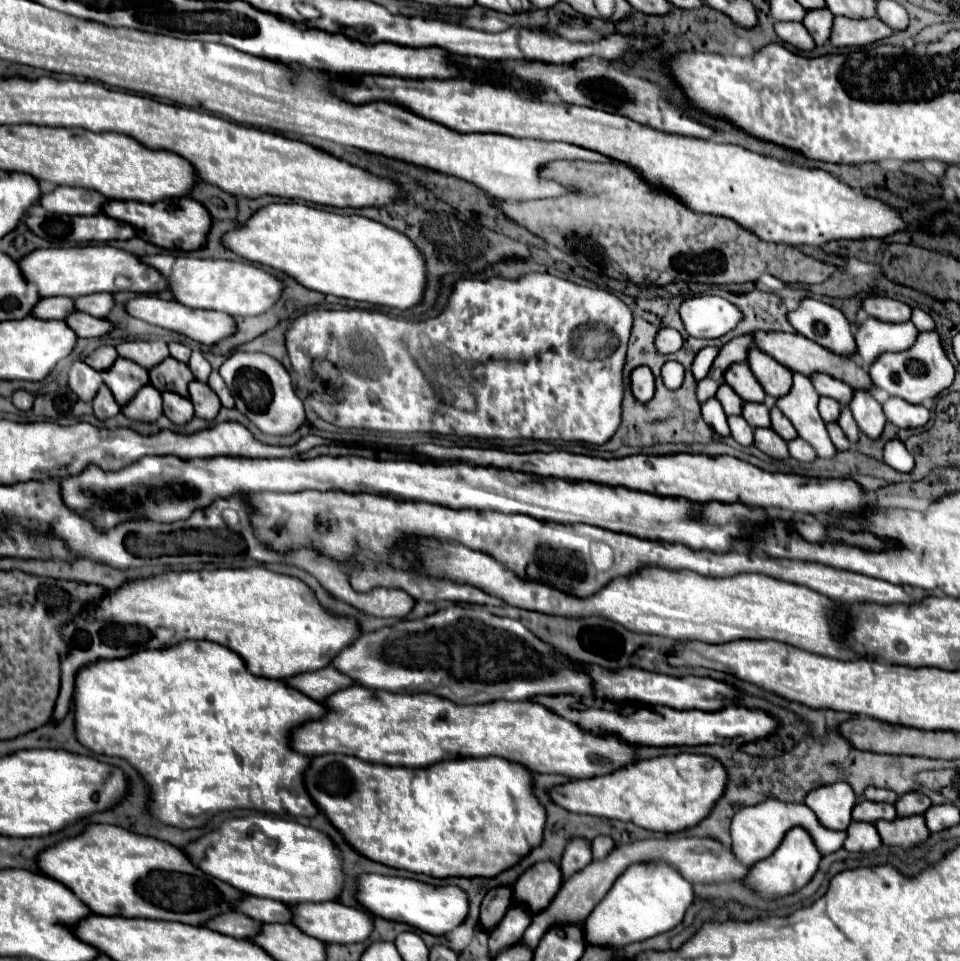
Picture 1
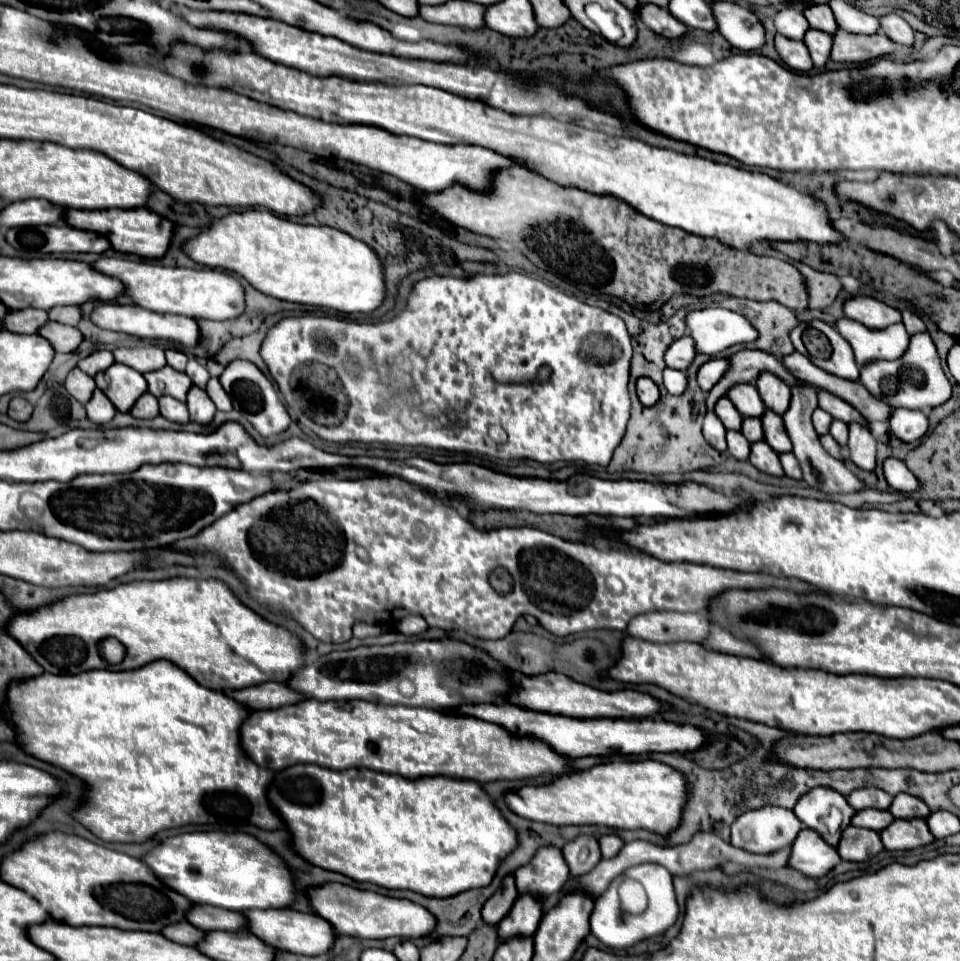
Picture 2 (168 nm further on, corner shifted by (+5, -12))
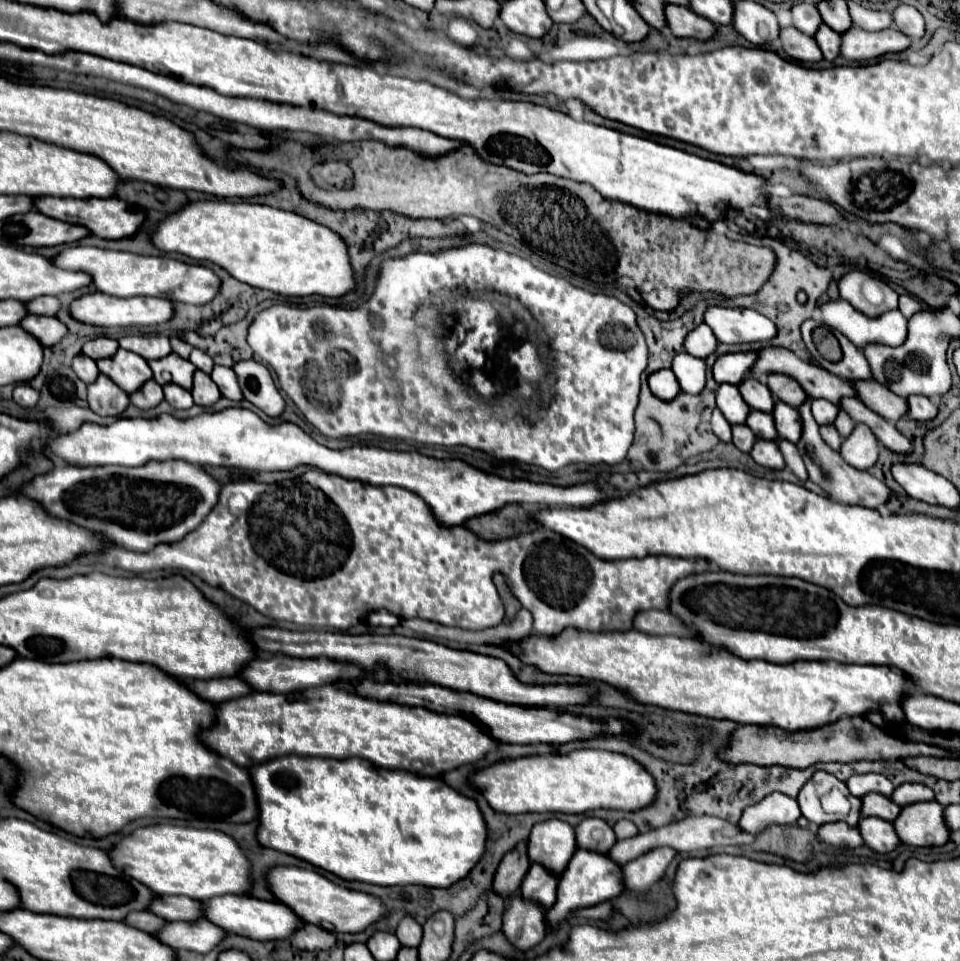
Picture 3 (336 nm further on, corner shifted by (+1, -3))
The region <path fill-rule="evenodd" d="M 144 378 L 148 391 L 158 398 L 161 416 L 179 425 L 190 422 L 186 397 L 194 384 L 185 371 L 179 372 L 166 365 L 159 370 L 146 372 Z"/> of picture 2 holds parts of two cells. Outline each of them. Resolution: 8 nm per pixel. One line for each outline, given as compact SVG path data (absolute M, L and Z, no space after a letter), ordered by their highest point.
M168 365L153 372L146 372L144 378L147 381L148 391L158 399L161 396L169 395L184 402L187 393L194 386L185 371L179 372Z
M165 395L158 399L158 406L160 415L170 420L170 422L177 422L179 425L190 422L186 401L181 402L180 400L176 400L176 398Z

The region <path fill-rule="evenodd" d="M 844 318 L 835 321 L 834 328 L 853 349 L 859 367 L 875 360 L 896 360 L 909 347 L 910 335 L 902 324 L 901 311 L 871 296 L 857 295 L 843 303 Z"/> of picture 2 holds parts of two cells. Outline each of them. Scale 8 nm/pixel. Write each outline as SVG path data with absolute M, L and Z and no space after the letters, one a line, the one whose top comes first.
M857 295L843 303L844 316L873 330L883 330L902 322L901 311L871 296Z
M844 317L835 321L834 328L853 349L859 367L875 360L896 360L909 347L910 335L902 322L883 330L873 330Z

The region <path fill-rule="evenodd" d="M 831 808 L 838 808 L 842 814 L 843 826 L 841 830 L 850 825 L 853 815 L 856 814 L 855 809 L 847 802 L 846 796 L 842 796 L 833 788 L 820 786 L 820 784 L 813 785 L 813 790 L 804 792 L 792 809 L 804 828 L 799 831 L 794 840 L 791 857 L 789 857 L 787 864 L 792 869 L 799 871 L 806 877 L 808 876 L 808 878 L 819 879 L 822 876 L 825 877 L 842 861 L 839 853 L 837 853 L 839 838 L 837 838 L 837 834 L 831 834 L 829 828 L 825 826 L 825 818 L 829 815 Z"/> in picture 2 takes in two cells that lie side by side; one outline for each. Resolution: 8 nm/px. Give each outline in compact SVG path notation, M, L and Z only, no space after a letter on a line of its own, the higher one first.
M820 784L813 785L813 790L804 792L795 803L792 812L804 827L820 832L820 836L829 845L837 847L837 842L839 842L837 834L831 834L829 828L825 826L825 818L829 815L831 808L838 808L842 814L841 830L850 825L853 815L856 814L855 809L847 802L846 796L842 796L833 788L820 786Z
M807 827L799 831L790 856L788 866L815 879L825 877L842 861L837 847L829 845L820 832Z

